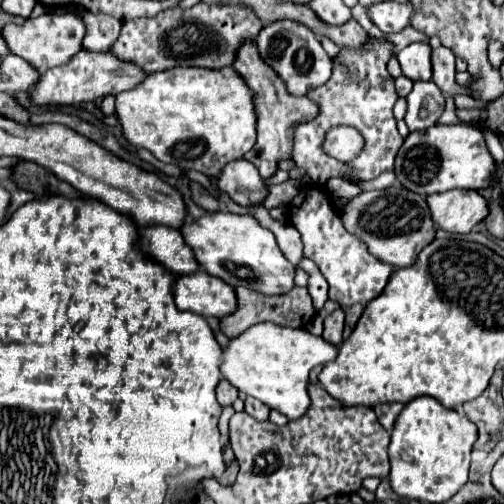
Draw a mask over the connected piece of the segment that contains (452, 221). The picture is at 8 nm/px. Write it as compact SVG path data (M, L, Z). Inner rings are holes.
M444 191L428 197L434 223L450 233L470 233L488 217L488 201L478 191Z

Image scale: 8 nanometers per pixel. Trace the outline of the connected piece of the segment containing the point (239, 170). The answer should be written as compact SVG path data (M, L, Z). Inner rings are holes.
M246 159L230 161L220 171L218 189L228 193L228 197L242 207L254 207L266 195L266 185L264 185L260 173Z

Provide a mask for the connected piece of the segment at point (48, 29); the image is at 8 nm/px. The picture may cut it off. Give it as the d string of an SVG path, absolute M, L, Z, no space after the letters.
M44 13L36 19L26 19L22 25L8 23L4 25L2 39L6 41L10 53L22 57L28 61L34 69L40 73L44 69L52 69L56 65L64 65L64 61L70 61L72 55L76 55L82 49L82 37L84 37L84 23L76 15L60 15L60 13Z

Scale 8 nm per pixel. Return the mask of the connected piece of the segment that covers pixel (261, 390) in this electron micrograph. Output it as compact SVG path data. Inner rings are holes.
M260 323L246 329L240 337L230 339L222 349L220 373L238 391L252 395L272 409L278 409L288 419L298 419L308 411L310 397L306 391L308 373L314 365L328 363L338 355L338 349L322 337L310 335L306 329L288 329L272 323Z

